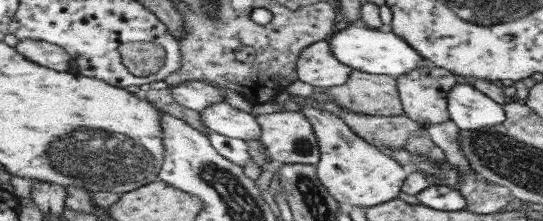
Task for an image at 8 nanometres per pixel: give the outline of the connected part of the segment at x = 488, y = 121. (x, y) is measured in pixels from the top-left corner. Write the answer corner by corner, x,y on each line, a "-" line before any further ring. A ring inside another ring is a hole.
457,83
448,97
451,120
460,130
497,126
505,120
503,107
471,85

